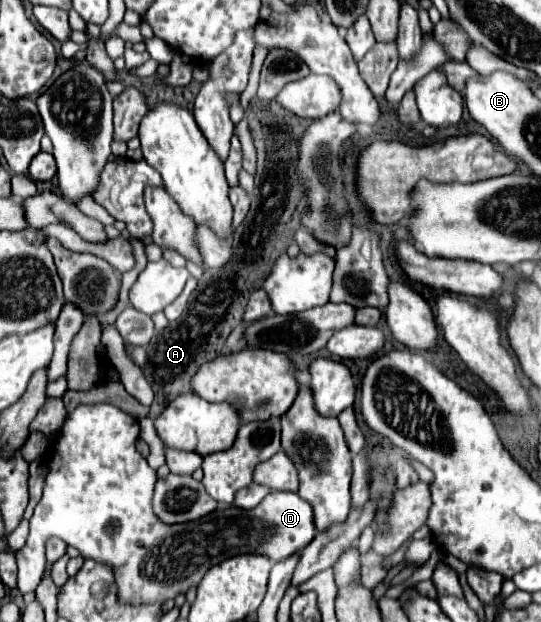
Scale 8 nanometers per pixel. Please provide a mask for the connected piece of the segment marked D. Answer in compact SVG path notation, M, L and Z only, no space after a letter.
M112 404L78 406L66 418L56 442L54 460L48 466L42 500L38 502L34 516L30 518L30 536L24 548L16 552L18 590L22 594L34 592L42 580L42 570L46 566L44 542L50 536L58 536L64 542L70 542L70 546L74 546L84 558L92 558L96 562L110 566L116 578L118 602L132 606L168 602L174 600L178 594L186 594L188 588L198 586L202 576L212 568L212 560L216 566L232 556L258 552L278 562L312 542L316 534L312 508L306 500L302 500L294 492L270 492L256 508L250 510L236 506L220 506L218 510L194 522L182 522L172 526L160 522L152 512L156 470L152 470L146 458L142 458L140 452L136 450L138 434L140 434L138 422Z

